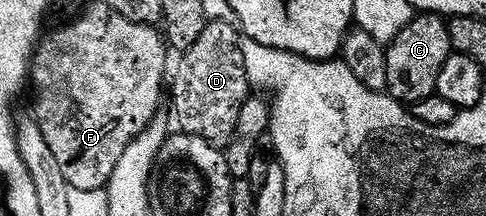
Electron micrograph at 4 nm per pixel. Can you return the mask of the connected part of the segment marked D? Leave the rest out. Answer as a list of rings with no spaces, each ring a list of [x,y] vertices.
[[[226,19],[207,20],[201,34],[197,34],[197,42],[182,53],[180,60],[183,61],[175,77],[169,80],[171,108],[175,111],[178,127],[220,150],[226,149],[229,138],[233,138],[237,114],[241,114],[241,106],[249,95],[241,36],[234,23],[227,23],[231,22]]]

